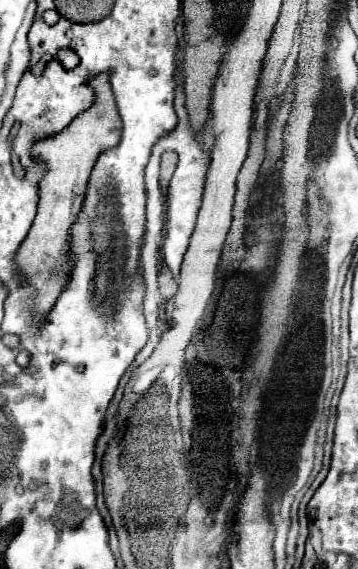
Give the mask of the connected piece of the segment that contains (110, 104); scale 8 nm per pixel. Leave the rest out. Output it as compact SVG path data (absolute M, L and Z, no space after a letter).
M98 75L90 81L96 93L96 101L90 109L80 113L62 133L38 141L32 147L32 155L42 159L48 165L48 173L40 181L40 201L38 201L38 215L34 219L34 225L26 237L26 241L20 245L16 253L16 263L22 267L22 271L28 275L28 279L38 289L38 303L36 303L36 319L40 321L56 303L58 295L62 293L68 275L70 275L70 227L76 221L76 215L80 213L84 193L86 193L86 181L90 177L90 169L94 167L98 155L110 147L116 147L120 141L122 121L118 115L116 99L112 95L108 75Z

